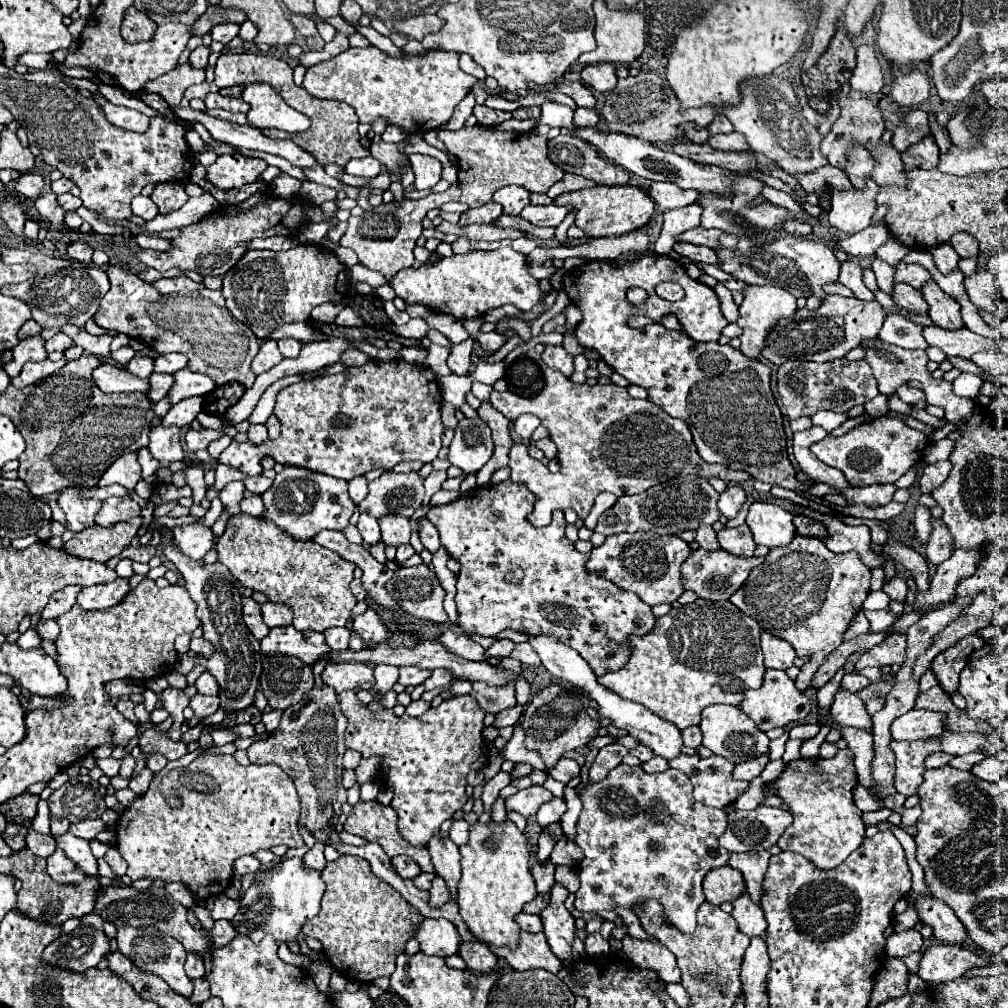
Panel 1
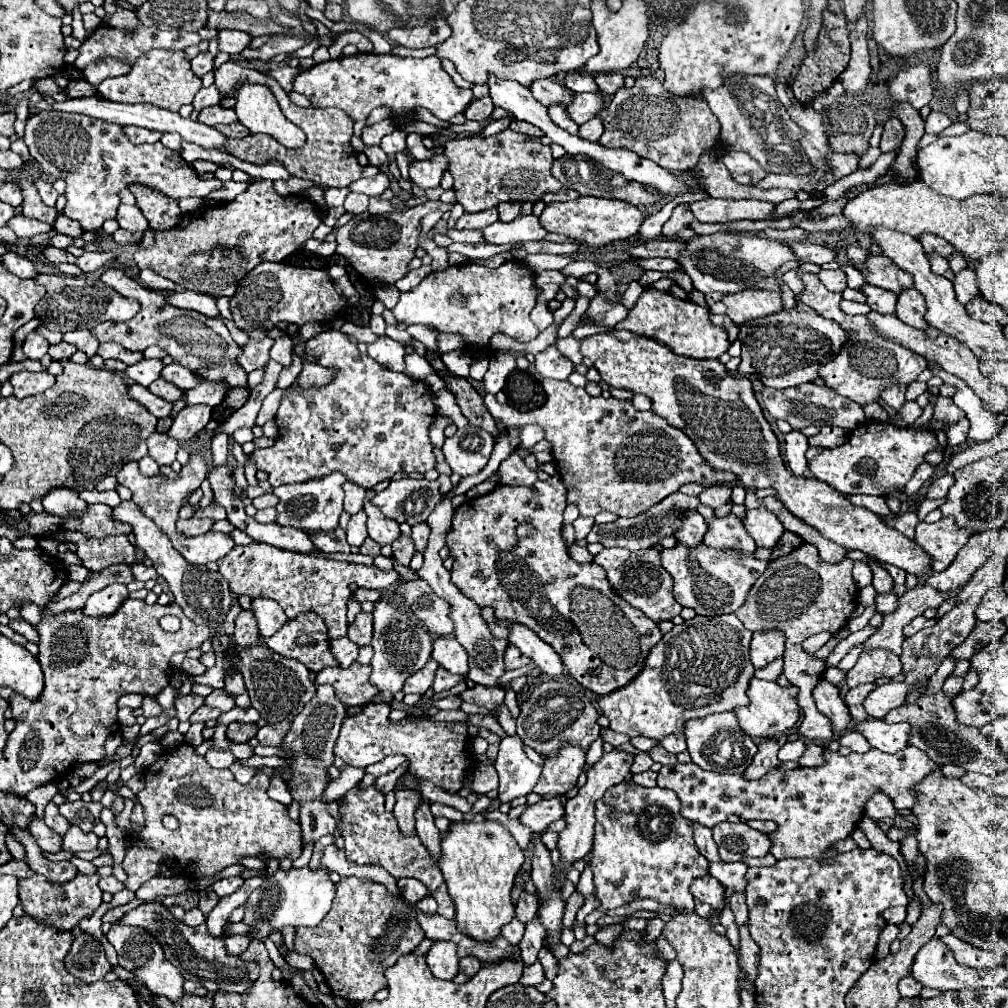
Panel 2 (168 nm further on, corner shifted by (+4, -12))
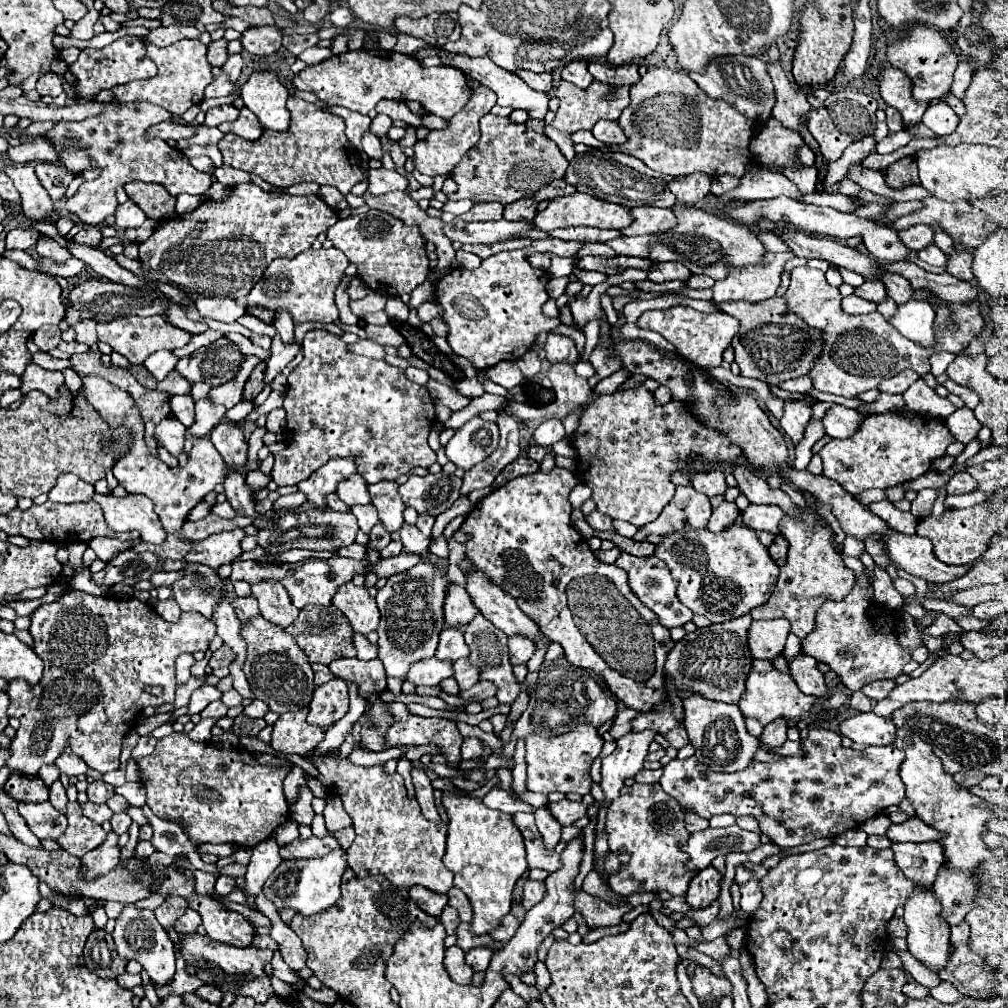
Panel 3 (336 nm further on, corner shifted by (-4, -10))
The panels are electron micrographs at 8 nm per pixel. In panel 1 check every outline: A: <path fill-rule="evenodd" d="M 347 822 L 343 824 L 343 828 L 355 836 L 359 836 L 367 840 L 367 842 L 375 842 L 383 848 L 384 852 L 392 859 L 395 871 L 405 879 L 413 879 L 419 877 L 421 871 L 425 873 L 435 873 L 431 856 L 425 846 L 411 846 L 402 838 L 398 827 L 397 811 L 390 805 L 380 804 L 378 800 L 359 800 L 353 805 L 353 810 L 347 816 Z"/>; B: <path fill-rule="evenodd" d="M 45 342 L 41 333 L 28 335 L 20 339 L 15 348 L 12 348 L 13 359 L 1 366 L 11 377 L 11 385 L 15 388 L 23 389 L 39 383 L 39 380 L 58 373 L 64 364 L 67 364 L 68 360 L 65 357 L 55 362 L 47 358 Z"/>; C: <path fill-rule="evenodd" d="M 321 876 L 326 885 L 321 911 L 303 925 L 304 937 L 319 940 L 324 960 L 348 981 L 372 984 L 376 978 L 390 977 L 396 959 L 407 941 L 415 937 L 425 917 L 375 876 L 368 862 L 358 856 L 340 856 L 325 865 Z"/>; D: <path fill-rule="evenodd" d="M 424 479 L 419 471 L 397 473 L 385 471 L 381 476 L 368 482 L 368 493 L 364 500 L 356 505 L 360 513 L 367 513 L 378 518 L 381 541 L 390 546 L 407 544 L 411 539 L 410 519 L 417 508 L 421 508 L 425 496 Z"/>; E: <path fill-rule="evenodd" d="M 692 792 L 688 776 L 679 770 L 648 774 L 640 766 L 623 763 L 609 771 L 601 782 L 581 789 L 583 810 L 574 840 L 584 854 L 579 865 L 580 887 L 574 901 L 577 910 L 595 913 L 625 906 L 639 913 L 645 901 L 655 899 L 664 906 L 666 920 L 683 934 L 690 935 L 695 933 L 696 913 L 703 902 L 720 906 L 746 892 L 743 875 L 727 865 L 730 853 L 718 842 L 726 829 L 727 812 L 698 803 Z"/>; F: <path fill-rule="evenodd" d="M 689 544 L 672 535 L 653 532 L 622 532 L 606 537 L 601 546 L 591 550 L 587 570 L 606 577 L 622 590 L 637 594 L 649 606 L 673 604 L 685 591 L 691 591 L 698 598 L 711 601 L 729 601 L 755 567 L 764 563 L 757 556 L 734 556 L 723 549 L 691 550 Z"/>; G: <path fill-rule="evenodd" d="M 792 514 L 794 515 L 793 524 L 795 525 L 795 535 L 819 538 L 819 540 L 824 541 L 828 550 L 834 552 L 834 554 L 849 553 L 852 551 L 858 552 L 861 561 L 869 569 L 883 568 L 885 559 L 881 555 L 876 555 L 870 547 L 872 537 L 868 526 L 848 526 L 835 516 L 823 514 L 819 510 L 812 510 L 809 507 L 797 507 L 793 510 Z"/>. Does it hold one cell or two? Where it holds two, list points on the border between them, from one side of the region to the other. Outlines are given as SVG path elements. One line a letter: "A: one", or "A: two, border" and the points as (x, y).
A: two, border (392, 859), (396, 855), (406, 854), (421, 870)
B: two, border (47, 358), (40, 361), (27, 361), (19, 373), (11, 378)
C: one
D: two, border (408, 518), (403, 515), (390, 513), (378, 519)
E: two, border (726, 865), (714, 867), (704, 875), (701, 886), (706, 900)
F: two, border (692, 550), (680, 564), (680, 579), (682, 586), (686, 590)
G: two, border (794, 515), (806, 515), (820, 522), (826, 529), (825, 540)

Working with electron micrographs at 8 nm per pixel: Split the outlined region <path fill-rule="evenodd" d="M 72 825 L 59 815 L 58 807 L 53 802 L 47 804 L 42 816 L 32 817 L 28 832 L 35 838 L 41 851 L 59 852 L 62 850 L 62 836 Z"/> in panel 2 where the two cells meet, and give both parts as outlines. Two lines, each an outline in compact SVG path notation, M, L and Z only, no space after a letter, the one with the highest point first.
M49 802L49 804L47 804L41 819L45 822L45 824L47 824L48 828L54 830L58 833L58 836L61 837L65 836L69 827L72 826L69 822L67 822L67 820L65 820L65 818L63 818L63 816L59 815L58 807L53 802Z
M41 816L32 817L31 823L28 824L28 832L35 838L41 851L55 853L62 850L62 837L58 836L58 833L51 830L51 828L48 828Z

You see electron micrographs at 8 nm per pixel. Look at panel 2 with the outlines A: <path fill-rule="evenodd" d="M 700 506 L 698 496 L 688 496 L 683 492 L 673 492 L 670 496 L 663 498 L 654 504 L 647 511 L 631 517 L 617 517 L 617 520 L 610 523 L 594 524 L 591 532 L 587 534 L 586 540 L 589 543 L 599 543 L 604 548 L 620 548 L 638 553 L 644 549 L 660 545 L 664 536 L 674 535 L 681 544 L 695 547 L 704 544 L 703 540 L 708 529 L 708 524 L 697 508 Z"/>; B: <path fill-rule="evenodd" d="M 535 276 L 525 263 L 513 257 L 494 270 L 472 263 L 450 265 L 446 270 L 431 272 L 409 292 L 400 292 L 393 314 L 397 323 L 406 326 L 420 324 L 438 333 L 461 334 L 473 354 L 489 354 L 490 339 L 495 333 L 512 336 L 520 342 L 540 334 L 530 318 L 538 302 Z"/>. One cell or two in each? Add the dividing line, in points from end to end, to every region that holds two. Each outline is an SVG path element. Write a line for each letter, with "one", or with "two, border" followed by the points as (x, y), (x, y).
A: two, border (695, 510), (690, 508), (683, 515), (683, 521), (674, 534)
B: one

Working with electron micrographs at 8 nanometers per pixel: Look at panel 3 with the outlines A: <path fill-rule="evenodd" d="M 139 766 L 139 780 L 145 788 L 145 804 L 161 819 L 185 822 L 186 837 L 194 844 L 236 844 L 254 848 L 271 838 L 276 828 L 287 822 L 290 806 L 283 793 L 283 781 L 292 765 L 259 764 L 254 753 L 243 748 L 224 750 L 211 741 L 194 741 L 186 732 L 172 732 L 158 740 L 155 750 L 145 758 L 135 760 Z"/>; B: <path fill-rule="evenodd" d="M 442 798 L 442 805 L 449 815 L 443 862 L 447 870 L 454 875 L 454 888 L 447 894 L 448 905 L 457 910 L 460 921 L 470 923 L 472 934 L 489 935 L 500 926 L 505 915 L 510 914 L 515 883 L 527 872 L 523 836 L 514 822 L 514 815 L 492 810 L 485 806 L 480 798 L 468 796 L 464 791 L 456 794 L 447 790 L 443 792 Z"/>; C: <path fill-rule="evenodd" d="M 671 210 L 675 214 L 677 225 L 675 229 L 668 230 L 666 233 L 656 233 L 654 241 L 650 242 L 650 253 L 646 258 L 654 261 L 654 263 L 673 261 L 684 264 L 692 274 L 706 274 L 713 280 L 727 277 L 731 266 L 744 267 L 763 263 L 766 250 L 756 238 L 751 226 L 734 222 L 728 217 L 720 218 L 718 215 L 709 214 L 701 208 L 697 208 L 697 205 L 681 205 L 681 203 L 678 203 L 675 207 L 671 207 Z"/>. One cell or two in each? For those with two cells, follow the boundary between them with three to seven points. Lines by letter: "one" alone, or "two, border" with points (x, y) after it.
A: one
B: two, border (454, 887), (458, 887), (463, 892), (470, 904), (472, 909), (470, 922)
C: one

